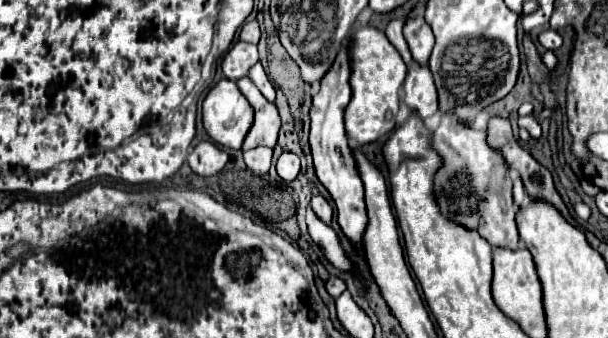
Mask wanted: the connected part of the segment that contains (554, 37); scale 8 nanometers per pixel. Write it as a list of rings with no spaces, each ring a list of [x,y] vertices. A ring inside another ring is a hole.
[[[547,29],[547,31],[543,31],[543,33],[539,35],[539,43],[541,43],[545,49],[555,51],[555,49],[559,49],[559,47],[563,45],[563,37],[561,37],[557,31]]]

